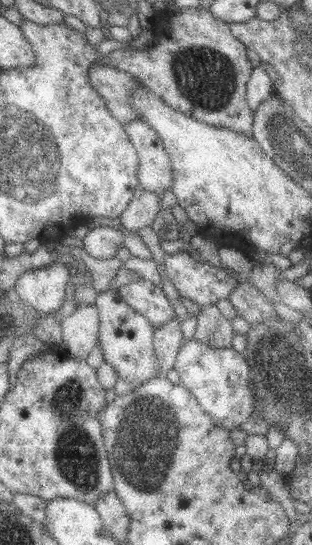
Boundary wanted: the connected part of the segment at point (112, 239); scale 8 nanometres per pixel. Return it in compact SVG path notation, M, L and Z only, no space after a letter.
M99 226L90 230L84 238L85 248L99 259L115 258L119 249L126 246L124 241L122 230L115 226Z

